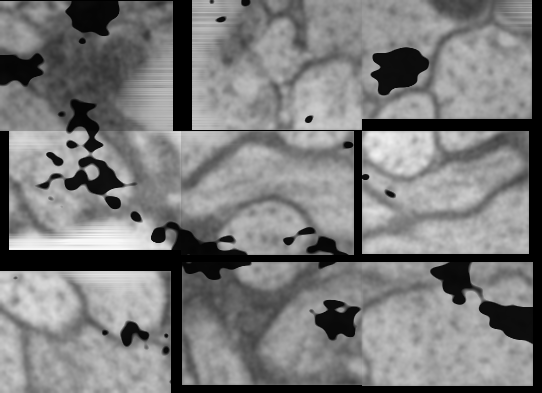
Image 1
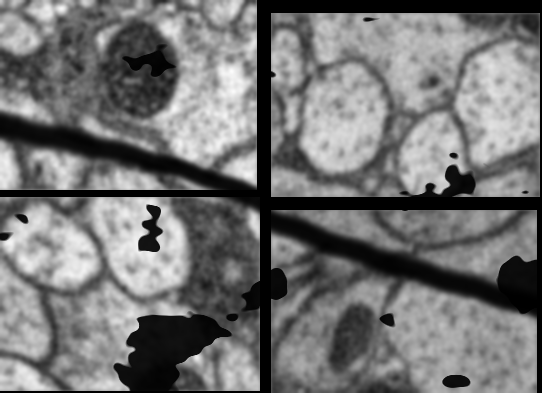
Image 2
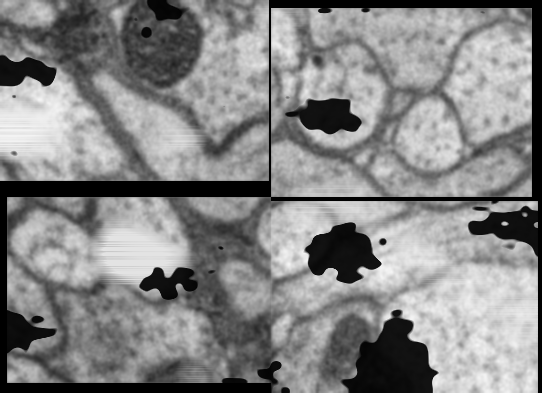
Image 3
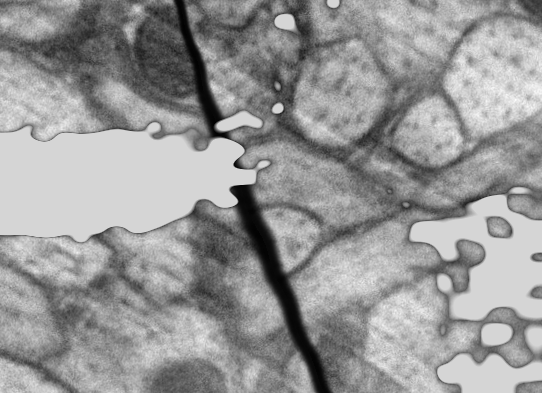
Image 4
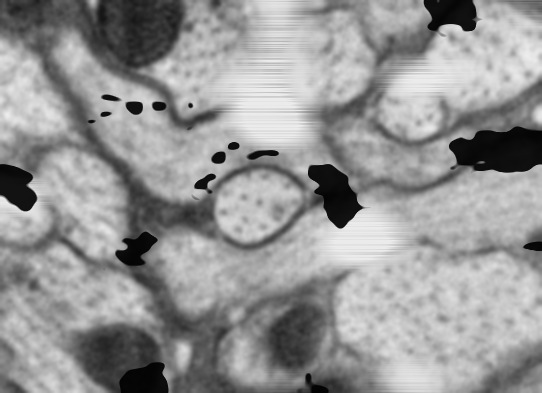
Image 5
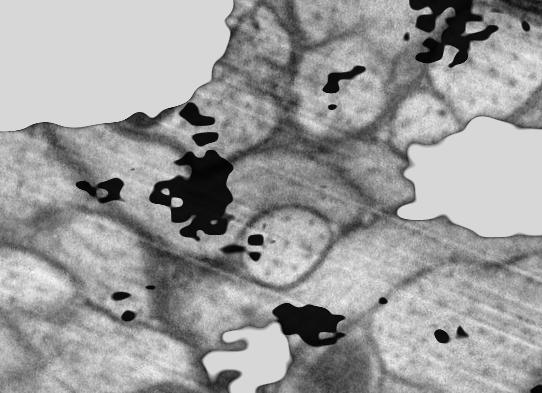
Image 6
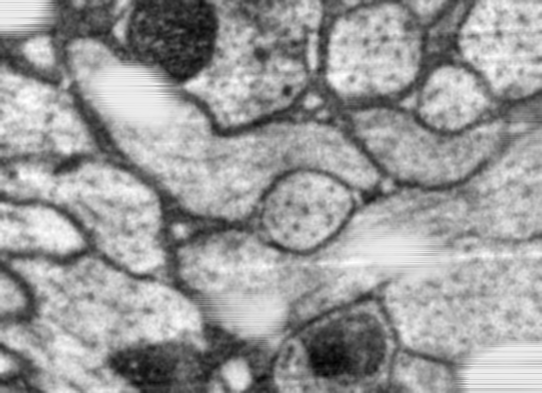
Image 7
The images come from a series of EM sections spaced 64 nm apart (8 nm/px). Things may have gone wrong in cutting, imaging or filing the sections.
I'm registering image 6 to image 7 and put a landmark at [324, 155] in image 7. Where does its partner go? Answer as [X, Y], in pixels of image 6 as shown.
[301, 189]

